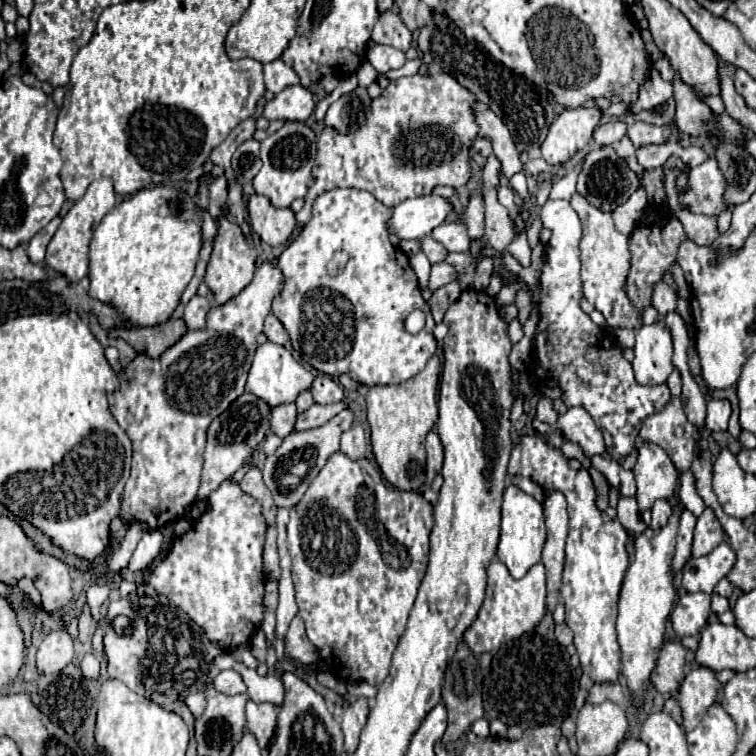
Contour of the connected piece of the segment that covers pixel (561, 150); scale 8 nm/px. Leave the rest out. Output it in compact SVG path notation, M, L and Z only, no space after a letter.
M593 104L565 108L549 126L549 134L541 144L541 156L553 166L567 162L587 146L599 120L601 110Z

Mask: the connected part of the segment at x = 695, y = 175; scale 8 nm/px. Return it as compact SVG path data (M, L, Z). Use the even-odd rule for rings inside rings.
M709 158L701 166L687 168L687 180L687 188L679 192L679 202L685 208L707 216L717 216L727 208L723 200L725 178L713 158Z

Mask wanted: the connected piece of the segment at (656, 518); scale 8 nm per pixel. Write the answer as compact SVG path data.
M657 500L657 502L653 504L651 512L653 512L653 520L651 520L649 526L651 526L653 530L657 530L657 528L663 528L663 526L667 524L669 516L673 514L673 508L671 508L671 502L667 502L667 500Z

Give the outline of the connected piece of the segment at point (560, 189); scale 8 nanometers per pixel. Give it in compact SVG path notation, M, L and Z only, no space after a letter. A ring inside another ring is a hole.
M581 165L577 166L571 174L567 174L565 178L557 180L557 182L553 184L553 190L551 190L549 198L551 198L551 200L557 200L557 198L569 200L576 192L576 183L579 172L581 172Z

